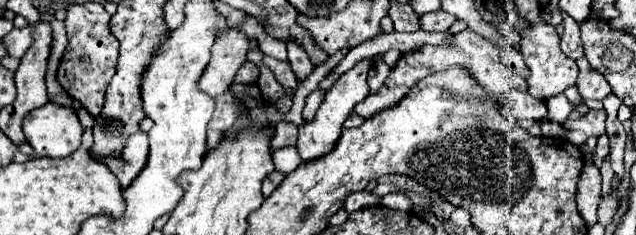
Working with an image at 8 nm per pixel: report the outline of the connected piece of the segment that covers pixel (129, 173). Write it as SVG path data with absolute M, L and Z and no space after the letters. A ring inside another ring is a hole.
M138 131L134 135L128 137L120 157L98 157L94 153L90 153L90 157L98 163L104 163L108 165L118 181L120 181L120 187L126 189L134 177L138 177L138 173L144 169L146 165L146 159L148 159L148 133L144 131Z

